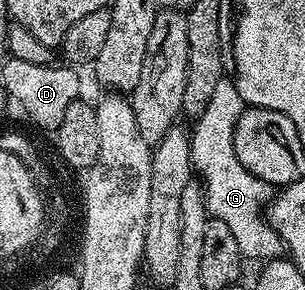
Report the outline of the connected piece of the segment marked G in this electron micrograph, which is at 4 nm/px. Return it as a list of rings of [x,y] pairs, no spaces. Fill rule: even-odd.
[[[224,78],[217,82],[213,98],[209,98],[209,106],[205,106],[205,114],[201,114],[194,121],[195,128],[190,129],[191,156],[199,156],[199,148],[203,148],[203,160],[199,160],[199,164],[207,164],[207,168],[203,168],[201,172],[211,172],[211,202],[207,205],[208,213],[229,227],[245,260],[259,259],[259,262],[266,262],[276,259],[281,252],[276,241],[265,242],[261,235],[264,228],[263,211],[274,199],[275,188],[263,179],[249,174],[249,170],[245,170],[236,156],[231,132],[237,126],[237,118],[243,113],[244,107],[239,85],[234,79]]]

